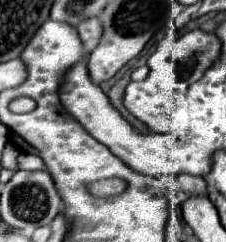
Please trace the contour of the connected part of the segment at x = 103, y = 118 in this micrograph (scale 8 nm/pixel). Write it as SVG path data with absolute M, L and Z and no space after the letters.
M82 62L72 66L70 72L66 72L66 76L62 80L62 86L60 86L60 100L62 100L64 108L98 142L108 146L124 164L128 164L138 174L152 176L152 178L162 178L162 176L174 174L172 160L170 160L170 150L176 142L174 136L170 136L170 134L140 134L138 130L134 130L134 126L130 126L130 122L126 118L122 118L120 112L112 106L110 98L100 90L100 86L90 80L88 70Z

